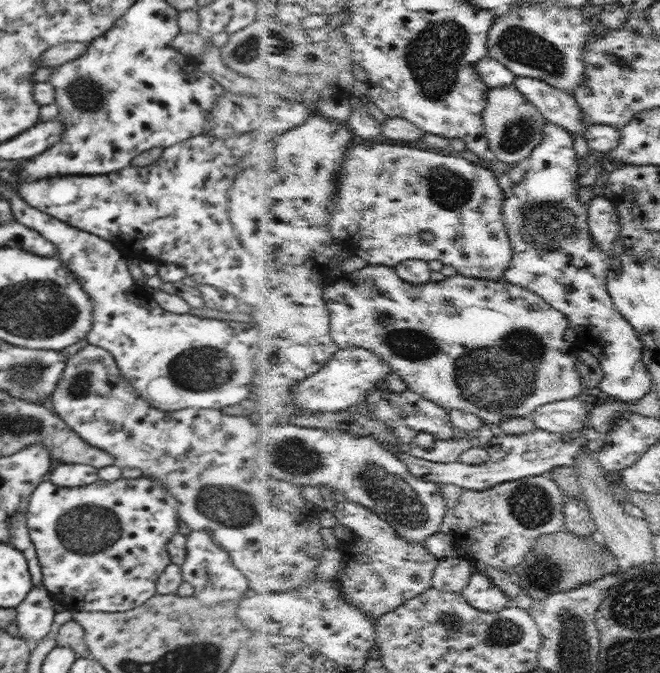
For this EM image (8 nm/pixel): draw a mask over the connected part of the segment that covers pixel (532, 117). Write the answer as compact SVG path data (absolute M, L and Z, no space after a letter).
M516 86L491 88L489 107L485 111L485 125L490 138L491 150L499 160L508 163L518 163L531 158L534 149L542 144L546 137L546 123L544 114L531 102L529 98Z

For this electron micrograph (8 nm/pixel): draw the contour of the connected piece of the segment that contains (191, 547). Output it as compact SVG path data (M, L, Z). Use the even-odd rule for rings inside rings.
M193 531L186 540L186 560L182 566L183 582L194 586L193 596L204 605L223 604L230 608L230 600L238 598L238 594L246 594L248 579L236 568L228 552L214 542L207 531Z

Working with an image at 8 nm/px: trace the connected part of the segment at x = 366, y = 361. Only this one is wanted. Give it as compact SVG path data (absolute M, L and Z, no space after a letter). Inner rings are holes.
M368 348L341 349L320 372L294 386L294 402L296 406L316 415L348 410L351 406L364 404L374 390L385 385L388 372L394 372L394 368L380 354Z

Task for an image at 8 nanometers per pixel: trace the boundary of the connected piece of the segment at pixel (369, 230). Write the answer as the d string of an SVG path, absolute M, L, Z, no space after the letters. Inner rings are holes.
M359 141L354 143L353 148L348 151L346 158L346 166L341 167L340 175L340 192L334 204L334 218L332 220L332 228L334 237L342 241L344 249L350 255L365 259L372 265L386 265L397 267L408 260L437 260L446 265L454 266L460 273L469 277L485 278L485 279L502 279L509 271L510 264L514 261L515 248L513 240L510 238L509 228L506 227L505 219L505 202L508 197L502 185L500 185L499 177L492 170L482 167L479 164L470 162L468 158L451 156L447 153L430 151L429 149L421 149L412 147L412 145L401 145L397 142L389 141ZM424 232L432 232L435 234L434 241L426 242L424 240Z

